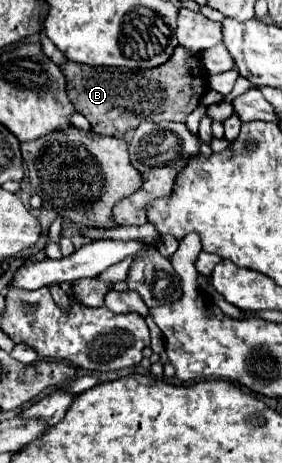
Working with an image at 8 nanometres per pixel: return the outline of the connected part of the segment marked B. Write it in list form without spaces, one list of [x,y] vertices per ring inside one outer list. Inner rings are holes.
[[[182,45],[176,47],[174,55],[164,65],[152,69],[132,71],[118,67],[90,67],[80,63],[66,63],[62,71],[68,77],[68,93],[72,97],[72,103],[76,105],[76,111],[92,123],[92,129],[96,129],[96,133],[108,137],[126,135],[128,131],[134,131],[142,121],[186,121],[186,117],[200,105],[210,83],[210,75],[202,65],[200,53],[190,55]]]

